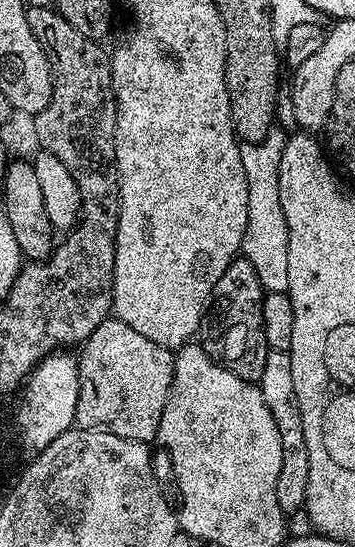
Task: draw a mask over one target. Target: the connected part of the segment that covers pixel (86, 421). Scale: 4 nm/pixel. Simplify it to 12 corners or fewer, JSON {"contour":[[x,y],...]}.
{"contour":[[117,317],[79,349],[76,424],[152,442],[174,350]]}

